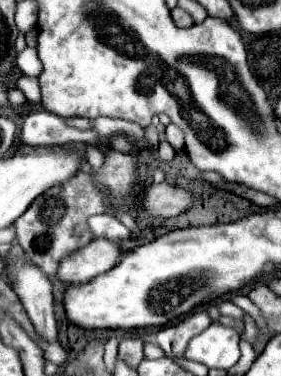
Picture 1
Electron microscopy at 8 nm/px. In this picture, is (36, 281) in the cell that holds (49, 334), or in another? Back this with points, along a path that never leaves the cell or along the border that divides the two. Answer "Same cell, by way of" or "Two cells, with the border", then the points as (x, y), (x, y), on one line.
Same cell, by way of (48, 318)

